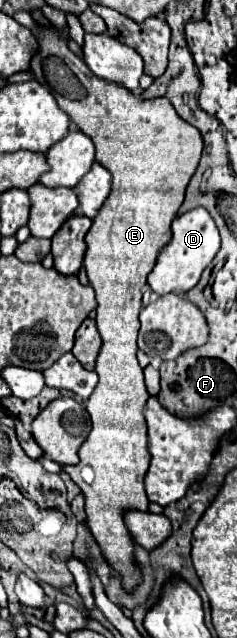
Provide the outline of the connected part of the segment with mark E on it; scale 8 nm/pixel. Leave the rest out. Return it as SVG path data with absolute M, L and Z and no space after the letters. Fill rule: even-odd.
M37 23L33 35L39 43L39 51L31 59L35 79L45 87L57 87L57 93L53 91L57 105L67 111L71 121L77 123L83 133L91 135L97 151L95 159L107 167L113 177L111 193L99 209L99 215L93 219L93 227L85 235L87 253L83 263L89 283L97 293L97 327L103 339L95 365L99 383L87 401L87 413L91 415L93 427L79 449L81 461L63 467L63 471L69 473L85 493L87 525L91 525L91 533L109 565L123 575L123 587L131 591L139 581L139 571L135 567L133 539L123 523L123 513L127 509L147 511L149 501L143 489L143 479L151 461L145 423L149 393L143 369L135 357L143 295L141 287L147 283L147 275L153 269L157 255L171 241L171 221L175 219L183 203L185 187L199 165L203 137L197 127L189 125L175 113L175 107L167 97L143 99L133 95L121 83L111 83L91 75L85 61L67 47L67 31L57 31L55 27ZM85 465L91 465L95 471L93 485L85 485L81 479L81 467Z

